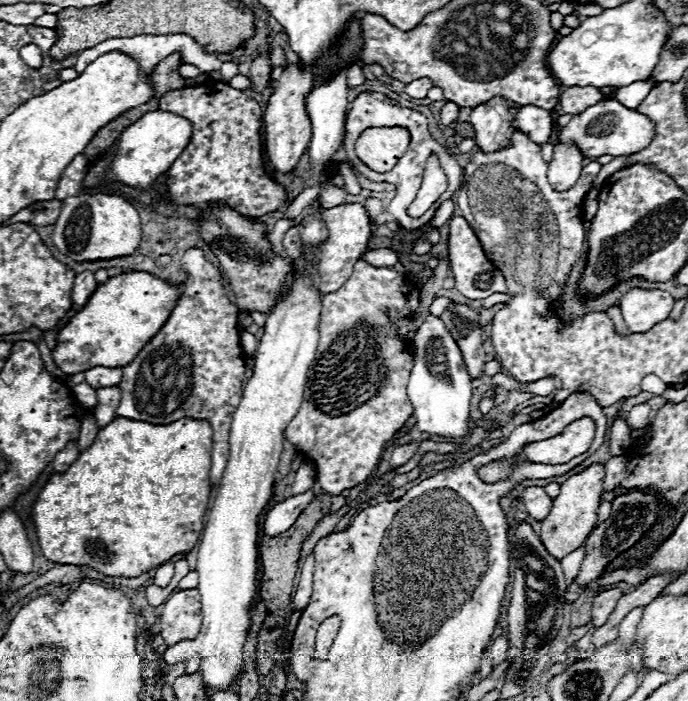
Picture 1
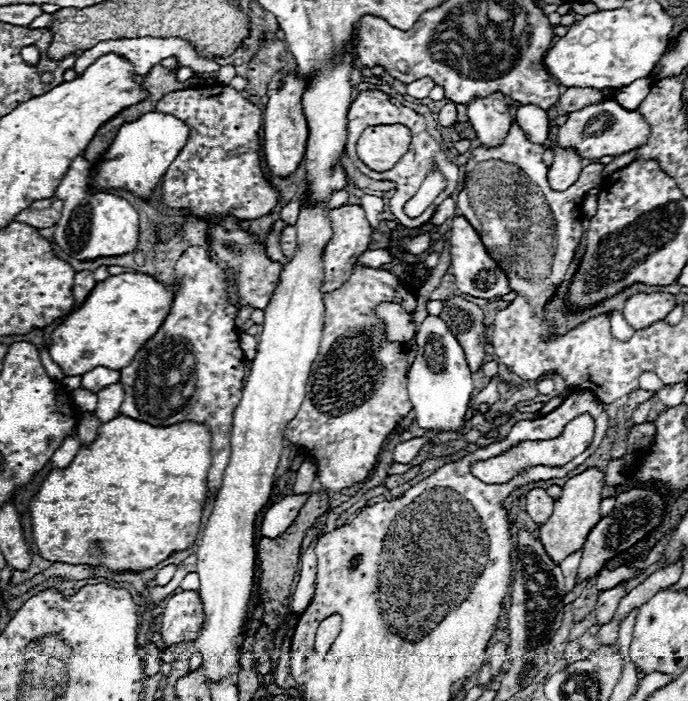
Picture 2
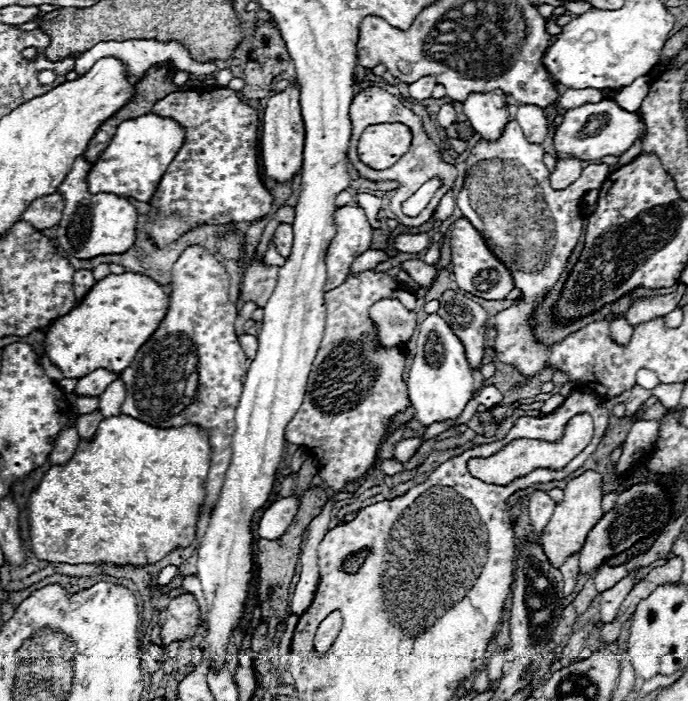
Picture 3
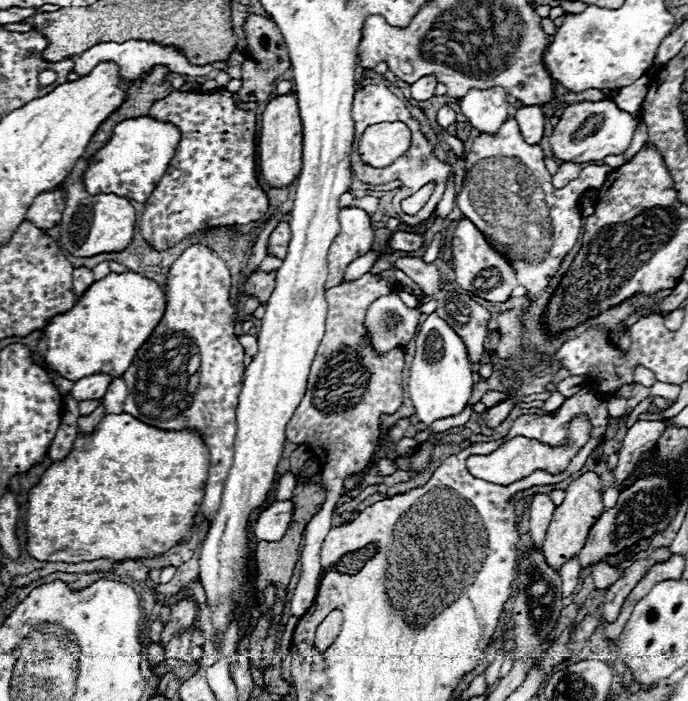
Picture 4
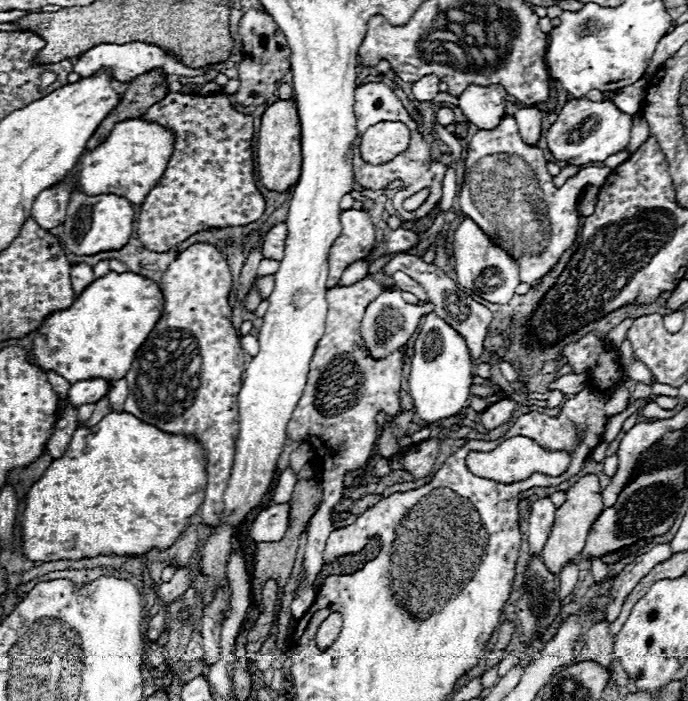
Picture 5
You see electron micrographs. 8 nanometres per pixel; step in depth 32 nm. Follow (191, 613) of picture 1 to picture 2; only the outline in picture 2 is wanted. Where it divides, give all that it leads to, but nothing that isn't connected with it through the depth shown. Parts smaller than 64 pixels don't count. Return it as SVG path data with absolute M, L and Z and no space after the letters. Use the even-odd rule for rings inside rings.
M194 590L174 594L164 608L162 616L162 640L166 646L194 640L202 626L202 604Z

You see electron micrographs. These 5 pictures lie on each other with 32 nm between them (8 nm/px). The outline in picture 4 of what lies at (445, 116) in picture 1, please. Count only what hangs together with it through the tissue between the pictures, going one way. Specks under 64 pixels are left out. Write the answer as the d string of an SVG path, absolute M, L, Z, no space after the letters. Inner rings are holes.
M442 106L442 108L438 110L438 118L436 118L436 122L438 122L438 126L448 128L450 124L456 122L456 112L454 112L450 106Z

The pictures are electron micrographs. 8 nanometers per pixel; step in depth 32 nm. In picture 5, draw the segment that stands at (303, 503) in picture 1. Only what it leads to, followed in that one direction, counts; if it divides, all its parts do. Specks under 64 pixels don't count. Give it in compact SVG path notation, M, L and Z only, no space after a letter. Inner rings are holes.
M290 502L274 504L258 514L258 518L250 524L248 536L254 542L278 542L282 540L290 520Z

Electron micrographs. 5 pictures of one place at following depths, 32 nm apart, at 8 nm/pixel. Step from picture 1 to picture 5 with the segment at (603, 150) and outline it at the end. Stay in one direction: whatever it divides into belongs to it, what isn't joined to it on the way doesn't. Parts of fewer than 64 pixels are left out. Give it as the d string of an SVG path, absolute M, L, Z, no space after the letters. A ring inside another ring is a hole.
M570 100L564 104L558 120L550 126L546 134L546 142L556 160L568 164L590 164L604 162L608 156L622 152L630 142L632 132L632 116L620 112L614 102L590 102L590 100Z

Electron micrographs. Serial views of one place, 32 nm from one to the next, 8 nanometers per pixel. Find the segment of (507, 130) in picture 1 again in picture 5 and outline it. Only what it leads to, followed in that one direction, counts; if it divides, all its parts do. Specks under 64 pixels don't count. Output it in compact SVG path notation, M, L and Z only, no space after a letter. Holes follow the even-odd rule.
M470 86L460 98L458 106L478 130L494 130L506 116L506 90L500 86Z

